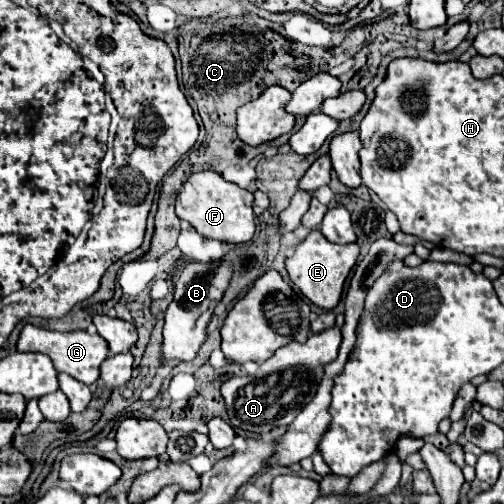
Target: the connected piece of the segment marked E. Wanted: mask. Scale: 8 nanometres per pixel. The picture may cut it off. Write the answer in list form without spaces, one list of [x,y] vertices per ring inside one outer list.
[[[312,230],[304,242],[296,248],[294,256],[286,258],[286,270],[290,280],[300,288],[300,292],[312,300],[316,306],[324,310],[332,310],[342,294],[344,282],[356,264],[358,258],[358,244],[332,244],[330,240],[324,240],[324,234],[320,230]]]

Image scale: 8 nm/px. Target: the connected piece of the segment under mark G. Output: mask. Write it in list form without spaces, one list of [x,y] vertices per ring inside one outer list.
[[[26,324],[20,332],[18,338],[18,352],[42,352],[50,356],[54,362],[54,368],[58,372],[66,372],[72,378],[84,382],[84,384],[94,384],[100,376],[100,364],[108,358],[108,346],[98,334],[88,334],[86,330],[74,330],[74,332],[54,332],[54,330],[44,330],[32,324]]]

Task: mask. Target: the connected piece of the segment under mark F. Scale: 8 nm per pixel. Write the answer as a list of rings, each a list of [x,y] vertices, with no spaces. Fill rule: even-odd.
[[[202,170],[190,174],[182,184],[176,198],[176,214],[178,218],[190,222],[204,238],[216,238],[230,244],[242,244],[252,240],[254,236],[254,212],[252,212],[254,196],[248,190],[224,180],[214,170]]]

